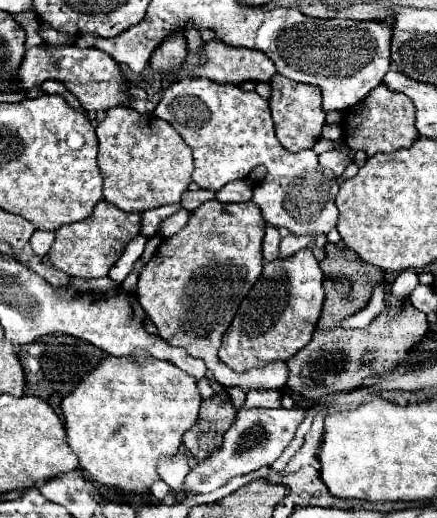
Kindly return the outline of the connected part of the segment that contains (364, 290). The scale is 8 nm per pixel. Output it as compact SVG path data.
M333 243L325 245L325 259L321 261L321 269L323 269L323 287L325 287L325 303L323 303L323 313L319 317L317 327L319 329L335 329L341 325L341 321L357 311L361 311L373 293L373 287L377 283L383 283L383 271L379 267L373 267L369 263L361 263L361 259L357 259L355 251L349 251L347 247L339 249Z

